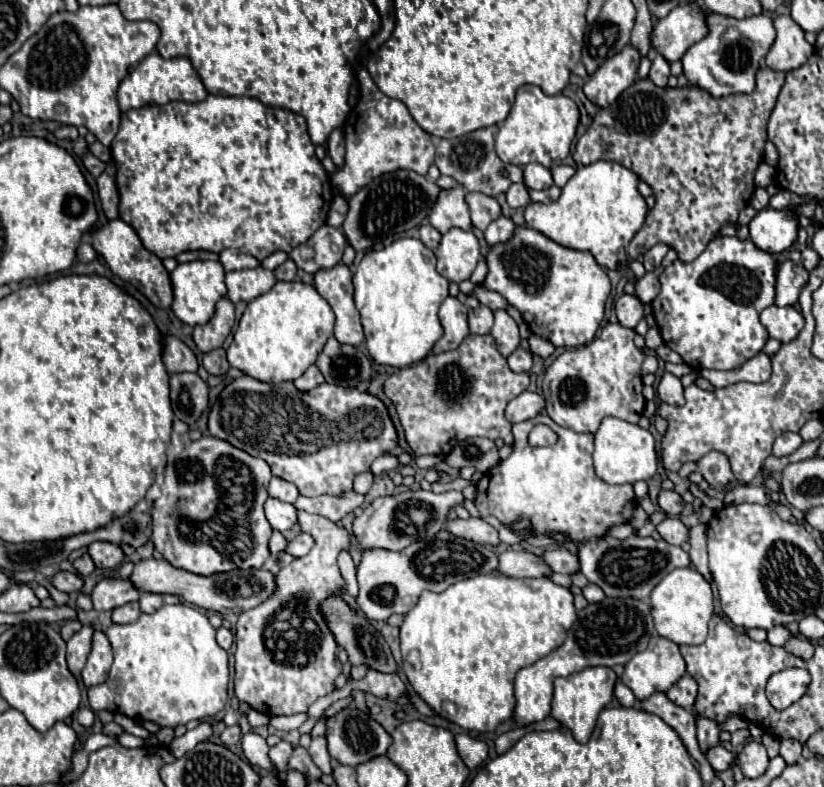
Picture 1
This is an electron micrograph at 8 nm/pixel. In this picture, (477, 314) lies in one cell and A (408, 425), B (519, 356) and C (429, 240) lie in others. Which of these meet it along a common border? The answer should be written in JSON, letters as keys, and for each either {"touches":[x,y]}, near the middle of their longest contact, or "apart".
{"A":{"touches":[479,334]},"B":"apart","C":"apart"}

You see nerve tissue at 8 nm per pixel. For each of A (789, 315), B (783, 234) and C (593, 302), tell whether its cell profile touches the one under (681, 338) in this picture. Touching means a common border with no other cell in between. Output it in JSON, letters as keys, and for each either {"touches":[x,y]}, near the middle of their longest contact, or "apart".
{"A":{"touches":[762,323]},"B":{"touches":[760,248]},"C":"apart"}

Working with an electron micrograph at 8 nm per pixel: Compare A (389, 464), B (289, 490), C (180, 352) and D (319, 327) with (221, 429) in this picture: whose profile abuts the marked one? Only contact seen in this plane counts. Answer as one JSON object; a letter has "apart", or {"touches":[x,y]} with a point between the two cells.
{"A":{"touches":[375,459]},"B":{"touches":[288,481]},"C":"apart","D":{"touches":[265,381]}}

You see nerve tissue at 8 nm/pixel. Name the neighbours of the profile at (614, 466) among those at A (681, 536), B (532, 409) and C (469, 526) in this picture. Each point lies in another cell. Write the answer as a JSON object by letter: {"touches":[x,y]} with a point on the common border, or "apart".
{"A":"apart","B":"apart","C":"apart"}

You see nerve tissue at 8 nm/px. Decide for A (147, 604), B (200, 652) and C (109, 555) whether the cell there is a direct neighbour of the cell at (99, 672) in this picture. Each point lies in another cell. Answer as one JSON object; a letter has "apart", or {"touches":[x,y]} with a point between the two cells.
{"A":"apart","B":{"touches":[110,666]},"C":"apart"}

